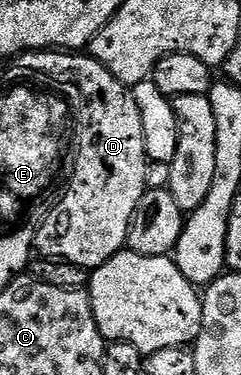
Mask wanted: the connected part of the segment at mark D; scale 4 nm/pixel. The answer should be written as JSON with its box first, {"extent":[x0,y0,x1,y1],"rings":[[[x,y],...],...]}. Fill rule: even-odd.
{"extent":[17,51,148,271],"rings":[[[32,51],[20,53],[17,65],[35,65],[51,77],[63,81],[63,89],[71,98],[77,110],[77,152],[75,171],[51,214],[35,232],[34,252],[43,259],[58,259],[79,265],[82,269],[94,271],[102,267],[110,257],[124,252],[131,220],[135,218],[137,203],[141,203],[147,192],[145,167],[148,157],[145,147],[145,133],[142,131],[141,112],[137,109],[132,90],[122,85],[96,57],[83,51]]]}

